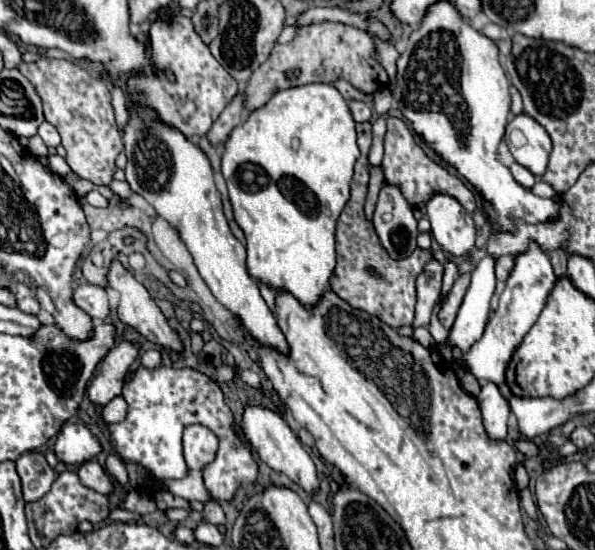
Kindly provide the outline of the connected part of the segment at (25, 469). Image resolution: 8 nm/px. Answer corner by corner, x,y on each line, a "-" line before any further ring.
25,453
17,461
17,473
23,485
23,499
25,503
33,503
49,493
49,487
55,481
53,469
47,465
41,453

